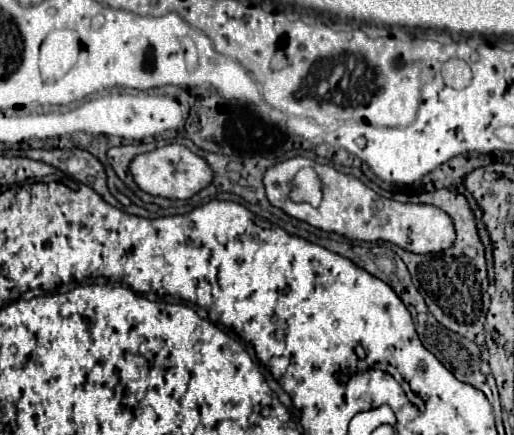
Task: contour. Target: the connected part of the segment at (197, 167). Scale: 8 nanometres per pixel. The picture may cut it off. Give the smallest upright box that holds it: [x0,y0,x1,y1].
[131,144,215,200]

